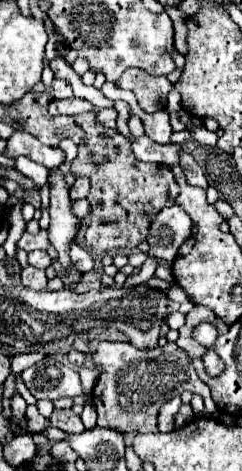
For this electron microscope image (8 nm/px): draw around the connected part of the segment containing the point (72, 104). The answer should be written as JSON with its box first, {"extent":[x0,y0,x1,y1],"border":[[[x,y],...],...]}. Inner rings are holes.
{"extent":[50,97,94,115],"border":[[[70,97],[70,99],[62,99],[62,101],[52,101],[50,103],[50,113],[52,115],[78,115],[78,113],[86,113],[94,109],[92,103],[88,103],[86,99],[76,99],[76,97]]]}

